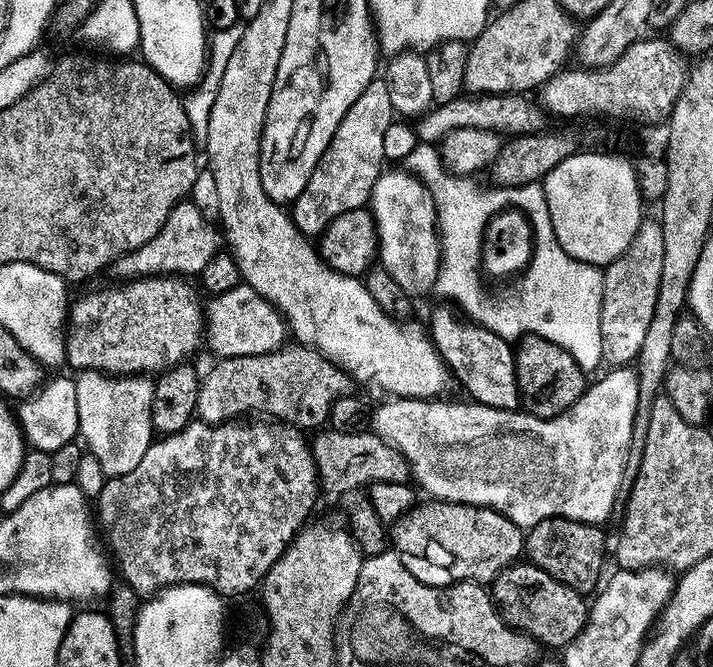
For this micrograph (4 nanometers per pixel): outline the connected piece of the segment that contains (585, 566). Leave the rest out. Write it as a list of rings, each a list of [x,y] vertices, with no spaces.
[[[547,520],[530,529],[526,536],[526,556],[531,563],[537,564],[539,568],[545,568],[556,580],[568,584],[577,590],[592,588],[600,580],[600,571],[604,568],[604,555],[609,555],[608,540],[604,537],[605,529],[594,524],[583,524],[577,520]]]

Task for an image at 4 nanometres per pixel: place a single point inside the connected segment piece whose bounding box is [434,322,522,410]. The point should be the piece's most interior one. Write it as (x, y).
(495, 382)

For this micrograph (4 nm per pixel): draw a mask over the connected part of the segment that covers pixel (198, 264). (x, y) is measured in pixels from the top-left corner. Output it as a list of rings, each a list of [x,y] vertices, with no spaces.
[[[193,202],[179,204],[170,214],[166,226],[153,240],[138,250],[126,254],[114,265],[117,281],[151,280],[153,278],[196,278],[221,251],[222,236],[217,225],[204,217],[204,212]]]

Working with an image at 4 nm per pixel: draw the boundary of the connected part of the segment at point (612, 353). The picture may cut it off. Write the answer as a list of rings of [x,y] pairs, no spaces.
[[[641,224],[640,233],[634,238],[628,252],[612,261],[606,268],[602,314],[603,355],[612,366],[628,366],[639,361],[640,351],[646,343],[647,335],[650,334],[655,311],[658,310],[663,264],[666,262],[666,242],[663,231],[652,232],[650,224]]]

